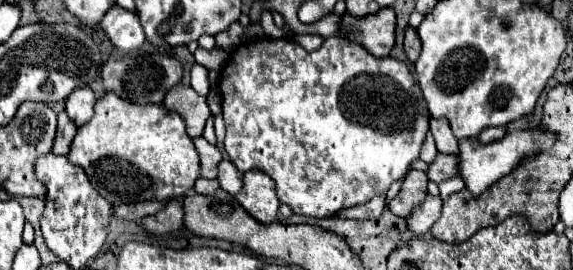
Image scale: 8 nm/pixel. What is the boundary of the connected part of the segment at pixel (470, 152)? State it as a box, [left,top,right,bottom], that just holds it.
[458,129,556,195]

